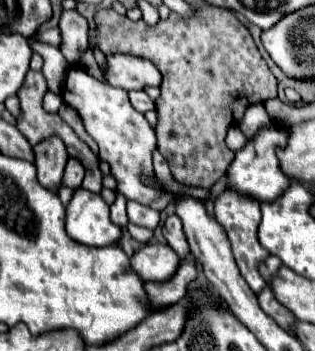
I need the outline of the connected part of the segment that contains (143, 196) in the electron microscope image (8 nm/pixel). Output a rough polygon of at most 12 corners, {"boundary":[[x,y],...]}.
{"boundary":[[68,70],[64,102],[112,168],[118,192],[150,204],[156,132],[86,70]]}

